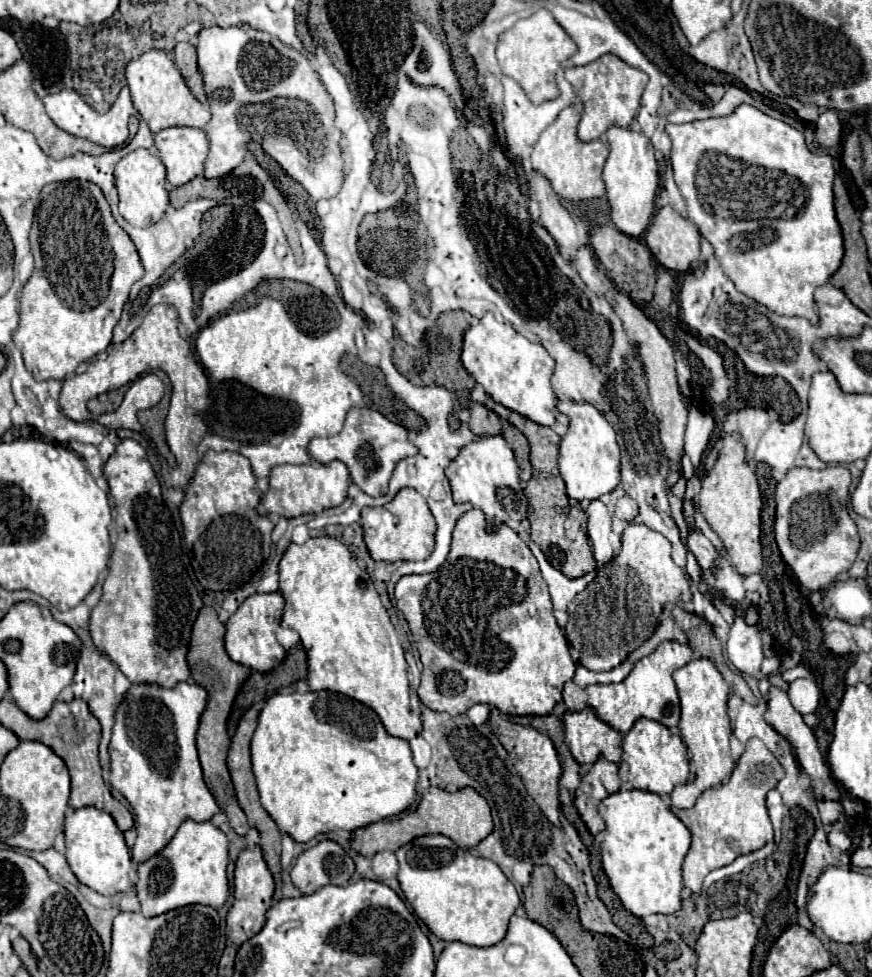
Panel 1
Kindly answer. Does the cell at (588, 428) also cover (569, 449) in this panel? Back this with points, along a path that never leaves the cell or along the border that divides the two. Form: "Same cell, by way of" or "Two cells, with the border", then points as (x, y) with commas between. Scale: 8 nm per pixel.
Same cell, by way of (588, 439), (578, 445)

